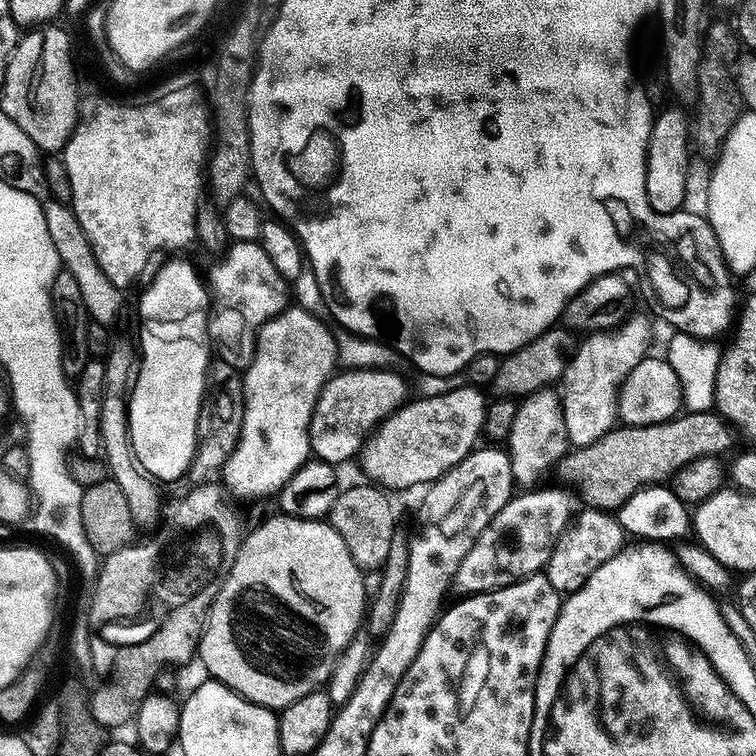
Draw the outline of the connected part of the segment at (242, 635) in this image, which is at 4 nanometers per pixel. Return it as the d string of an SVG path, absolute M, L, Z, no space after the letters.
M275 515L269 520L262 521L249 536L247 533L241 539L240 549L234 558L234 566L230 566L230 574L226 578L222 590L218 590L216 600L212 603L212 608L208 611L208 618L204 622L204 633L200 636L198 660L202 668L202 663L204 663L204 668L208 671L207 675L211 679L234 690L242 698L260 704L264 708L282 710L286 706L298 702L298 698L306 698L306 694L323 689L327 685L340 656L365 623L366 589L364 587L365 573L356 565L346 542L342 542L338 530L334 530L331 523L324 520L303 520L297 516Z

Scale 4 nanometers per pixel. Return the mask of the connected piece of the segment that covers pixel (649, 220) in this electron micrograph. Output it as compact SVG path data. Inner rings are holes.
M648 204L648 216L639 220L634 243L641 251L650 288L659 304L659 317L675 331L714 340L731 324L734 316L733 273L707 217L687 210L681 208L670 214L659 214Z

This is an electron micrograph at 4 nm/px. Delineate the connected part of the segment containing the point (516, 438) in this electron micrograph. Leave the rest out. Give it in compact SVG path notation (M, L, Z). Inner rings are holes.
M544 387L523 397L506 440L512 457L512 479L524 490L535 489L541 483L539 480L570 451L564 406L561 397L552 392L551 387Z

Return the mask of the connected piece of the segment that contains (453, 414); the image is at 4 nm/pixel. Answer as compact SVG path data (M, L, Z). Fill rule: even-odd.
M465 384L452 388L448 392L433 393L428 398L413 399L405 403L398 412L392 413L371 437L362 452L364 464L368 468L374 467L373 481L385 489L404 490L418 484L426 486L449 472L455 465L471 453L479 443L479 436L483 435L484 425L490 411L488 398L481 393L479 387Z

